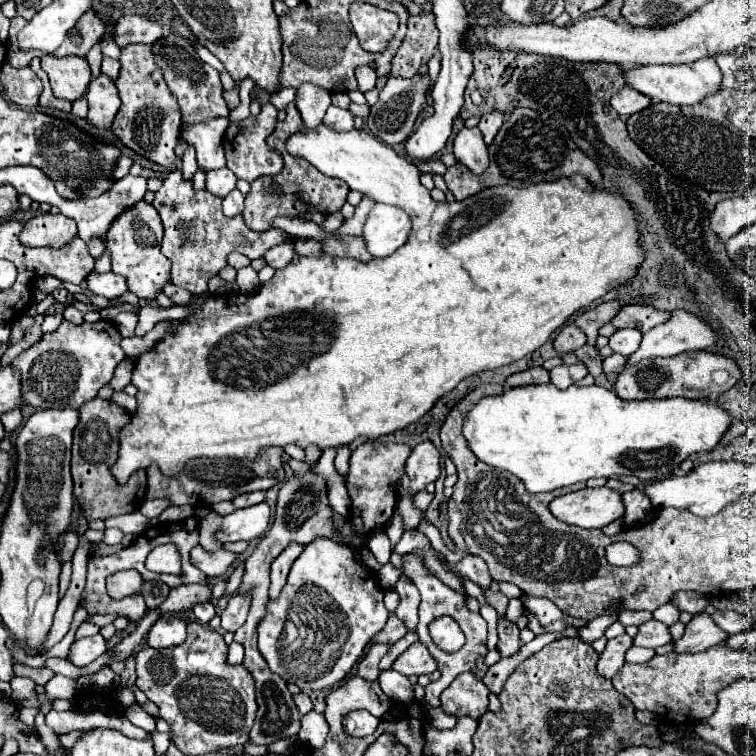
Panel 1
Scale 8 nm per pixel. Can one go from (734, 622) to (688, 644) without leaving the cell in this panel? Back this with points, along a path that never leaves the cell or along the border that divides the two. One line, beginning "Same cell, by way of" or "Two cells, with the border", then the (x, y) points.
Two cells, with the border (712, 616), (714, 623), (716, 623), (716, 625), (718, 625), (720, 629), (723, 629), (724, 631), (726, 631), (726, 633), (729, 633), (731, 636)

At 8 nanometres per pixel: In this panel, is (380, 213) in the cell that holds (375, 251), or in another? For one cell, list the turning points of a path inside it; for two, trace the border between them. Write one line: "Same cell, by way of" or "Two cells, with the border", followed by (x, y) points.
Same cell, by way of (382, 232)

